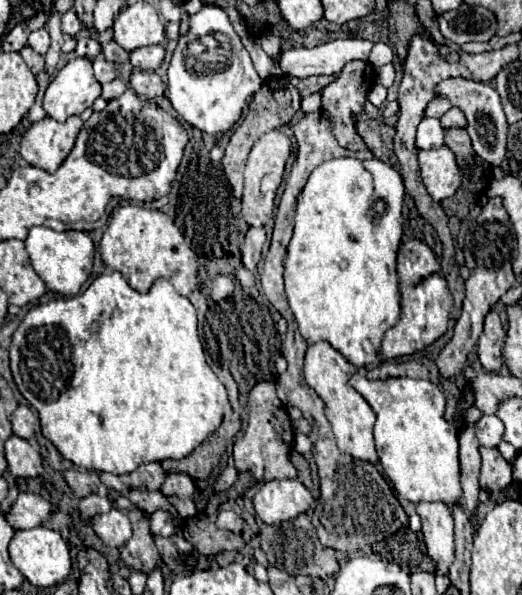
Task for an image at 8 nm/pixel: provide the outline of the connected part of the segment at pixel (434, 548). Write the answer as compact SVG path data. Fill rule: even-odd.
M418 502L428 556L436 562L436 574L448 574L454 560L454 522L444 502Z

